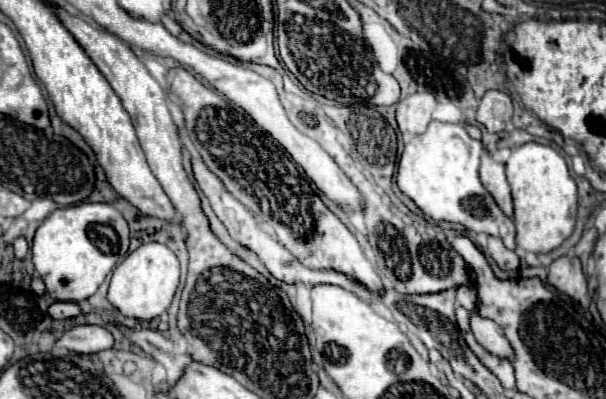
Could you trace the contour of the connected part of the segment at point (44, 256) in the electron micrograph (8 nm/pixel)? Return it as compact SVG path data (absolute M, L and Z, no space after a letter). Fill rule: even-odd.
M82 202L54 210L38 226L32 242L34 268L38 270L38 274L46 284L46 292L60 302L80 302L90 298L104 282L108 272L112 272L112 268L124 260L126 252L128 252L128 222L124 220L124 216L110 204L92 204L92 202ZM90 224L112 226L118 234L120 250L116 254L100 252L100 248L88 238Z

